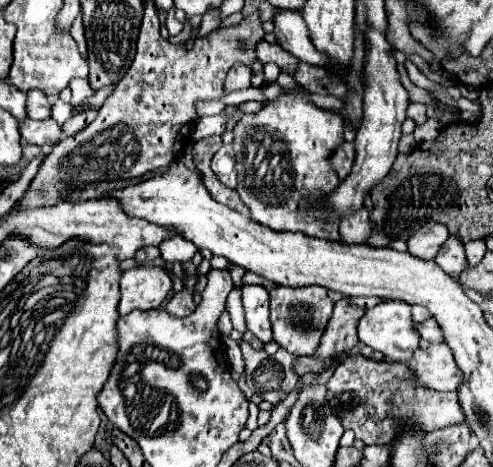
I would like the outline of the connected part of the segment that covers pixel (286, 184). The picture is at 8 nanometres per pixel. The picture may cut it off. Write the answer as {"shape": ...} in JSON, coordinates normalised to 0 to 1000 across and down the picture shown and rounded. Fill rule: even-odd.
{"shape":[[[580,191],[568,208],[544,216],[511,251],[491,246],[475,268],[475,328],[483,366],[483,418],[511,452],[515,473],[552,495],[613,495],[633,507],[690,516],[686,465],[649,478],[637,465],[609,469],[604,435],[617,418],[669,413],[690,392],[665,349],[665,332],[698,302],[698,259],[686,242],[649,233],[633,221],[629,195]]]}

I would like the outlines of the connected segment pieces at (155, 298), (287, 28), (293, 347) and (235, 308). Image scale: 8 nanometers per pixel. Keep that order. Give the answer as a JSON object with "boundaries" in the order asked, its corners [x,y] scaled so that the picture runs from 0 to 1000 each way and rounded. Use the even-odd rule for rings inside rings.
{"boundaries":[[[[272,572],[252,580],[243,597],[243,675],[268,662],[312,662],[349,627],[349,593],[333,572]]],[[[564,19],[552,45],[556,45],[556,75],[584,113],[604,122],[609,131],[649,139],[649,143],[665,135],[665,126],[633,96],[609,24]]],[[[560,615],[548,627],[548,687],[552,687],[552,709],[556,709],[556,730],[584,747],[588,756],[600,760],[633,760],[633,752],[645,739],[645,726],[657,709],[661,687],[669,683],[677,649],[661,636],[661,623],[653,615],[609,615],[609,619],[588,619],[588,615]],[[604,666],[621,666],[629,675],[629,687],[617,687],[613,696],[596,687],[596,675]]],[[[475,615],[469,621],[458,642],[458,664],[467,675],[475,704],[493,715],[501,702],[489,649],[489,630],[491,623],[485,617]]]]}

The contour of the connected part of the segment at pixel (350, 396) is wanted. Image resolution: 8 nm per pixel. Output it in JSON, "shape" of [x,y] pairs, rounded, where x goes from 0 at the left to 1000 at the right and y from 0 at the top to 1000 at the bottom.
{"shape":[[[706,760],[690,773],[690,782],[677,790],[677,803],[661,820],[665,829],[665,863],[673,880],[690,893],[698,919],[714,919],[722,927],[722,940],[734,940],[742,953],[787,953],[811,914],[811,906],[844,906],[860,914],[860,923],[884,923],[897,914],[917,914],[929,906],[941,906],[941,880],[929,863],[925,842],[897,842],[868,829],[844,824],[844,799],[832,794],[824,777],[795,777],[795,773],[755,773],[734,760]]]}

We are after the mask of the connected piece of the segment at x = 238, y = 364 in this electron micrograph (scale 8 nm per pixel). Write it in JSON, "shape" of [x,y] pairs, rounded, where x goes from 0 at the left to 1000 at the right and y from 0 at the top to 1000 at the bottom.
{"shape":[[[467,722],[454,726],[458,734],[458,760],[462,760],[462,777],[467,777],[467,794],[471,794],[471,812],[483,820],[487,803],[495,799],[495,764],[491,764],[491,752],[483,743],[479,730],[471,730]]]}

